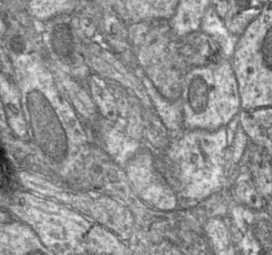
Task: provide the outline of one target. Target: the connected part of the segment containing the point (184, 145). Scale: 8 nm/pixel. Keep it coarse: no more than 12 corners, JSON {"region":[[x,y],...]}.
{"region":[[142,73],[170,131],[162,157],[179,181],[179,208],[228,187],[227,129],[186,130],[182,100]]}

